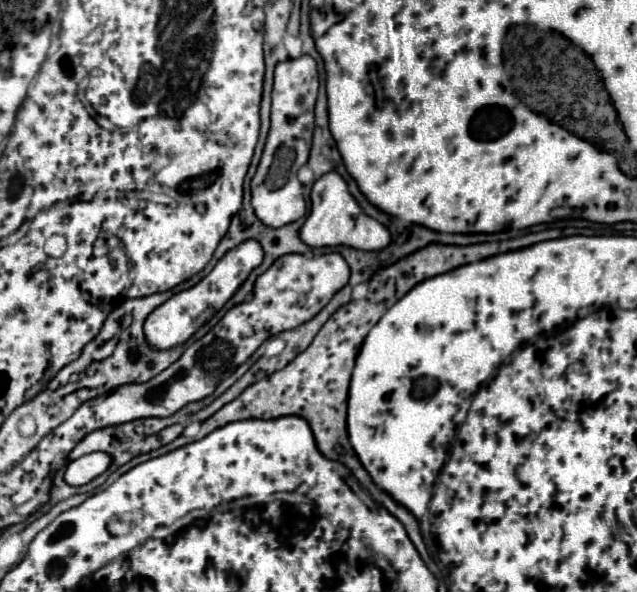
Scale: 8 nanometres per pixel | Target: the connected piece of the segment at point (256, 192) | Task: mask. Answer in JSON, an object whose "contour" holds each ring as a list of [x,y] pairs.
{"contour":[[[309,55],[283,61],[275,67],[271,93],[271,129],[263,149],[263,159],[251,181],[251,205],[255,207],[259,221],[267,227],[283,227],[305,215],[303,187],[297,179],[297,171],[309,159],[315,128],[313,113],[319,89],[317,81],[317,65]]]}

